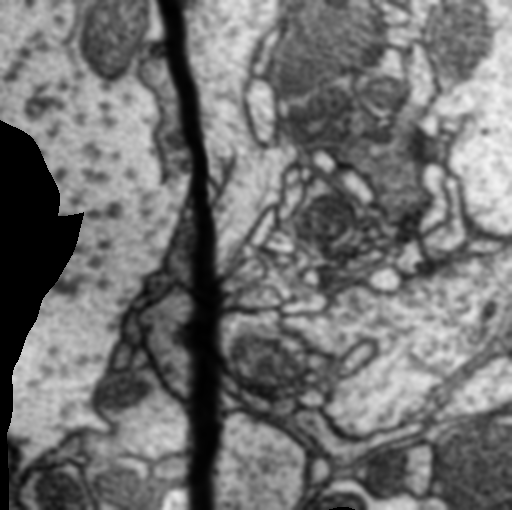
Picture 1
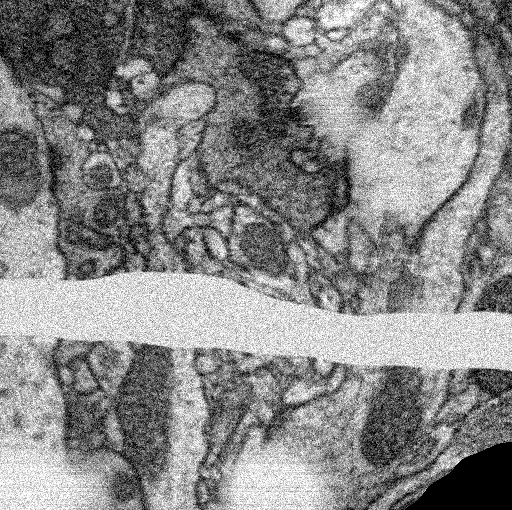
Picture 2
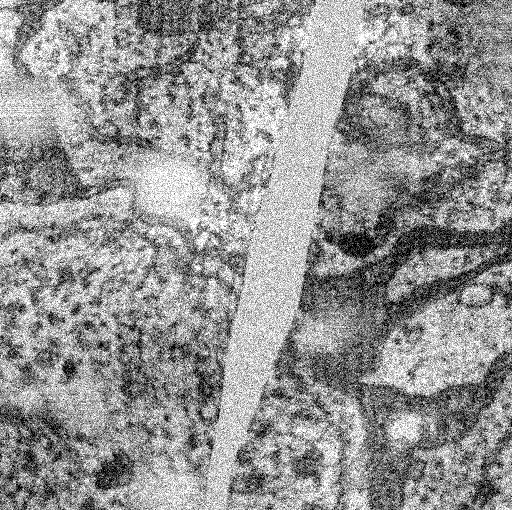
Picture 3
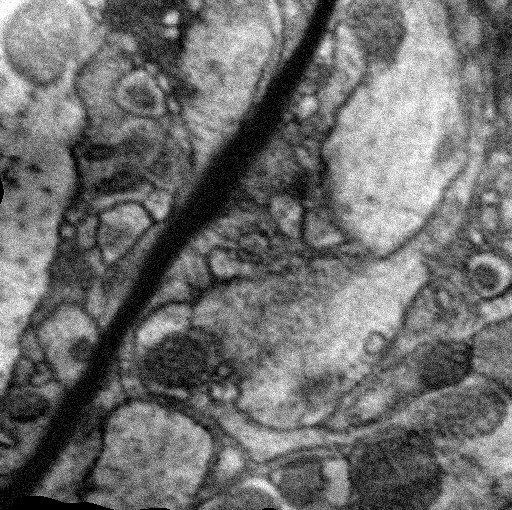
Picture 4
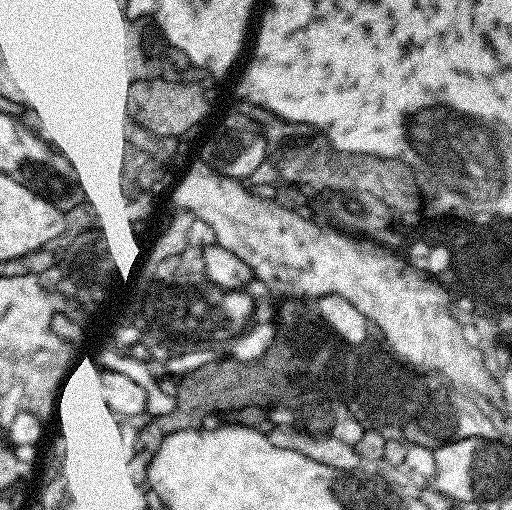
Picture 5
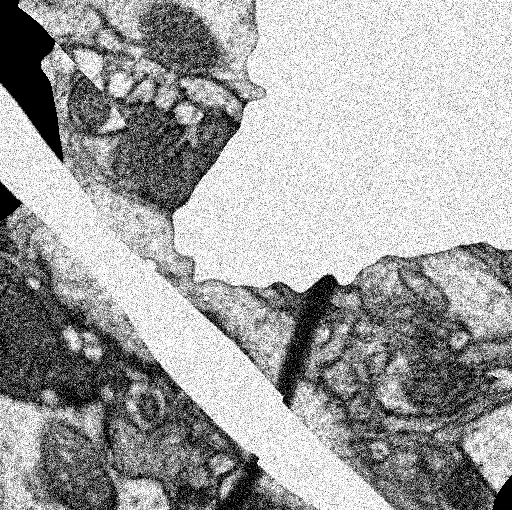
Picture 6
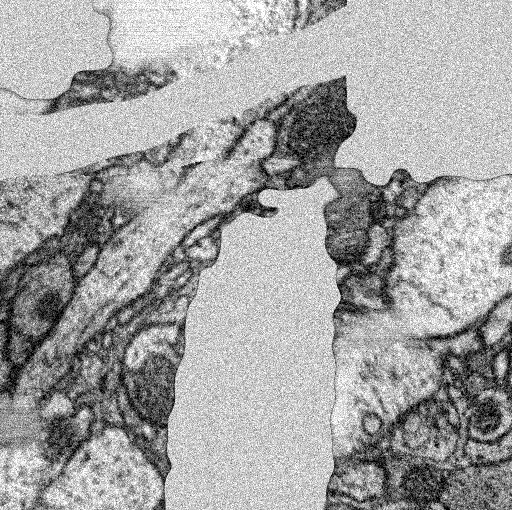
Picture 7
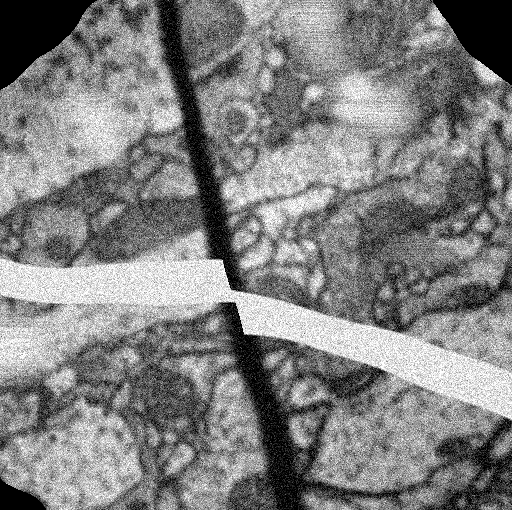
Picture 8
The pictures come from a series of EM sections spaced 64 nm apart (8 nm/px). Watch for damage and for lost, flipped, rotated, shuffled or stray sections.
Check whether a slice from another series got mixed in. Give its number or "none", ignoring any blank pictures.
3

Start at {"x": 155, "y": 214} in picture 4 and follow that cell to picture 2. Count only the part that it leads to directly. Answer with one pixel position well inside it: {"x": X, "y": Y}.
{"x": 136, "y": 265}

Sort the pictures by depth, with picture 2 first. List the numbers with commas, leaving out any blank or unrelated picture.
2, 8, 4, 7, 1, 6, 5

